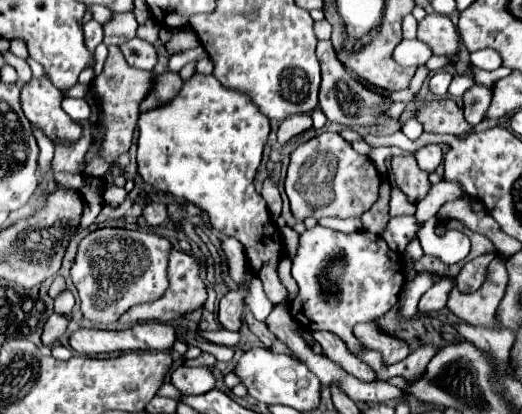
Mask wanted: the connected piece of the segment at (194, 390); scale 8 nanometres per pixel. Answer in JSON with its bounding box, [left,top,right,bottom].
[172,366,216,396]

